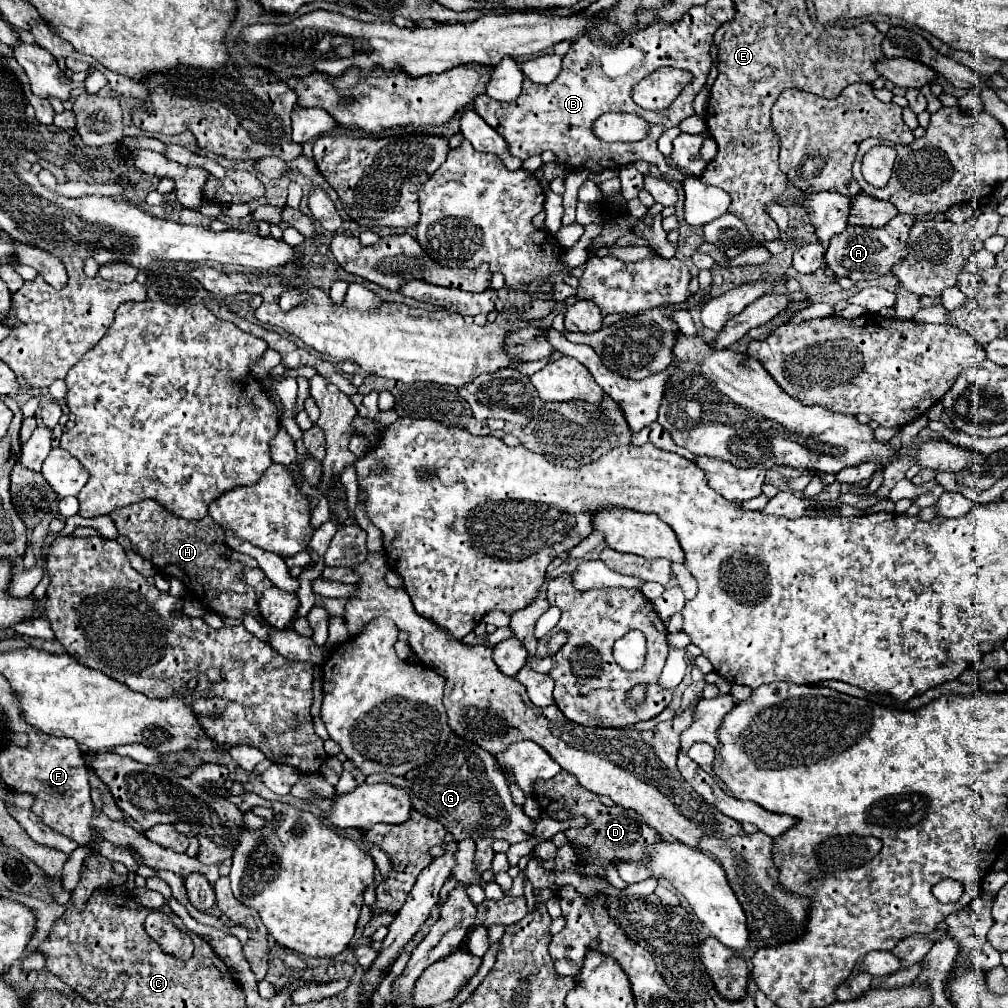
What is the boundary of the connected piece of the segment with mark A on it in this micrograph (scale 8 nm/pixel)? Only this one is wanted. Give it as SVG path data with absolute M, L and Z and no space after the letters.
M897 214L889 220L889 224L885 224L885 228L861 228L849 224L841 234L831 238L831 244L825 252L825 260L839 278L847 276L853 282L877 280L889 274L891 266L903 262L905 254L909 254L905 238L909 236L909 226L913 226L913 222L917 222L913 214Z

